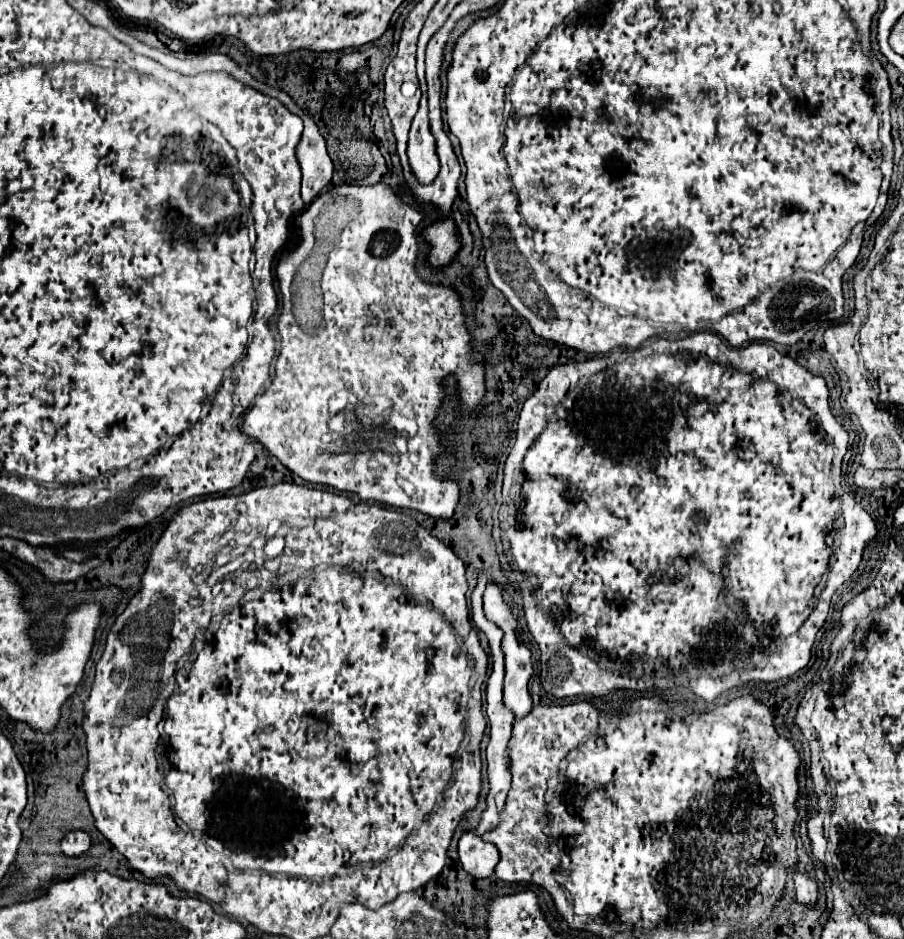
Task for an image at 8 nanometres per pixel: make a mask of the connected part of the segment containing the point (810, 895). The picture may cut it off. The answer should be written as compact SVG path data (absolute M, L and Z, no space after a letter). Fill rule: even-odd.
M792 871L792 877L794 877L794 889L796 889L796 901L800 905L806 905L806 907L814 907L816 901L818 901L818 889L816 889L816 881L810 879L806 873L800 873L800 871Z

